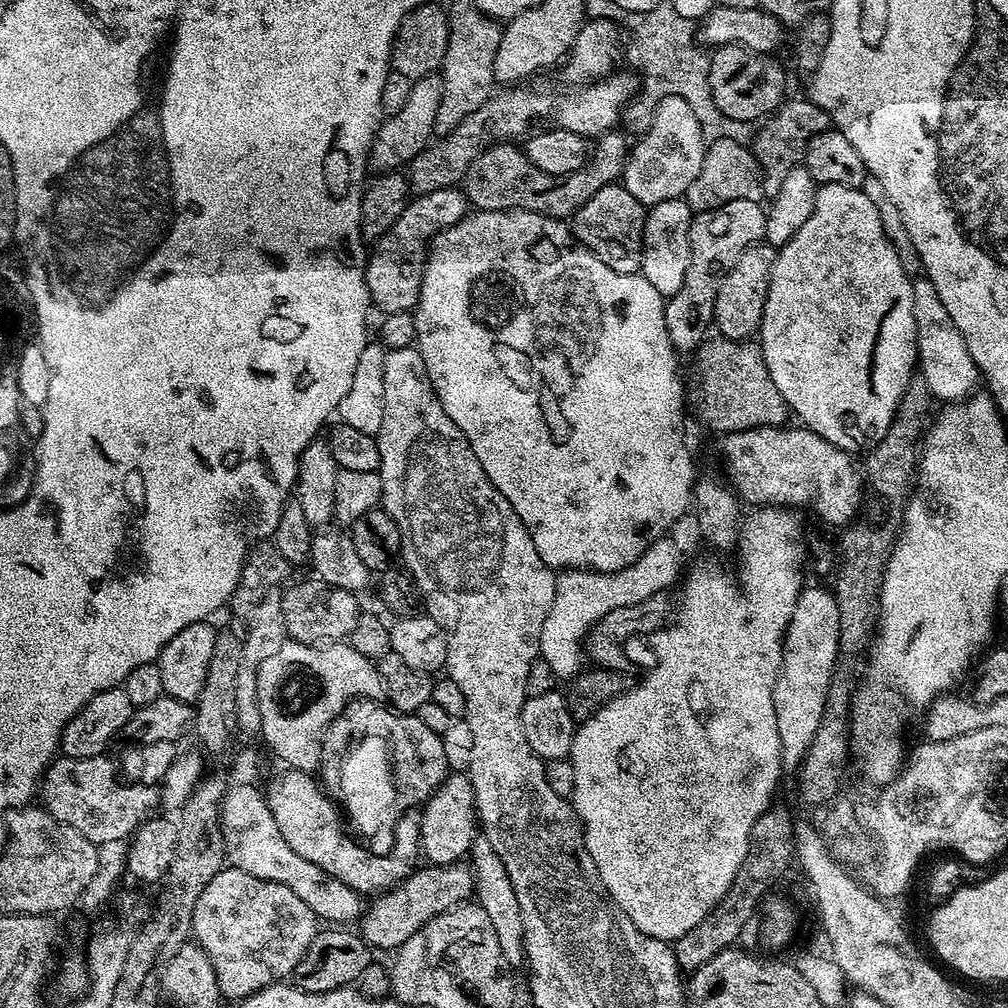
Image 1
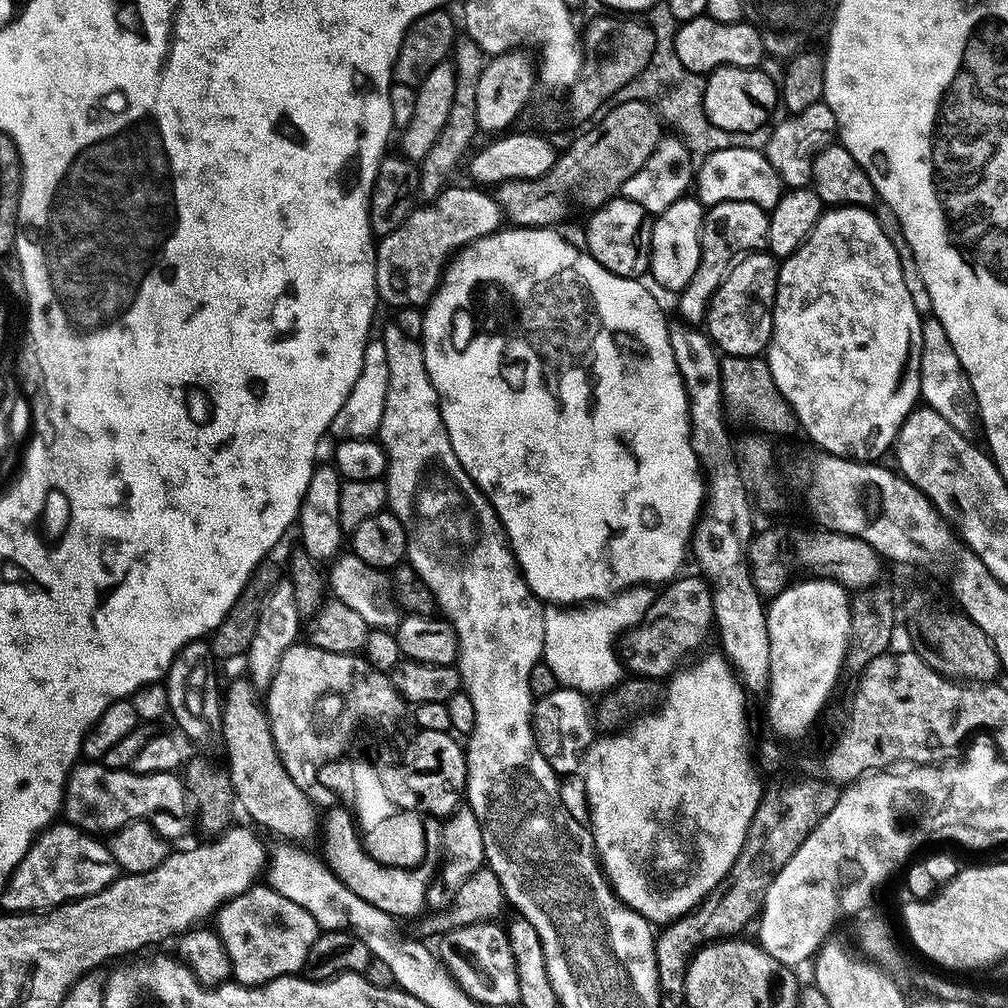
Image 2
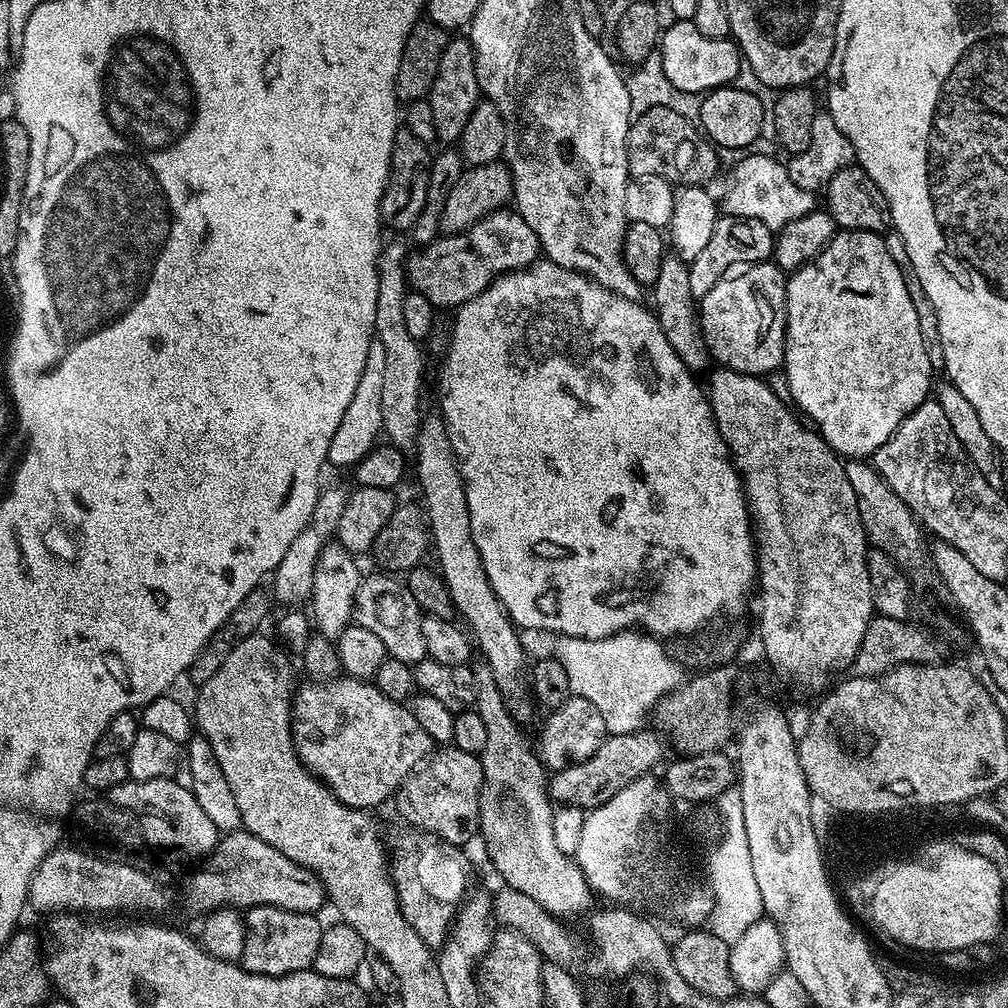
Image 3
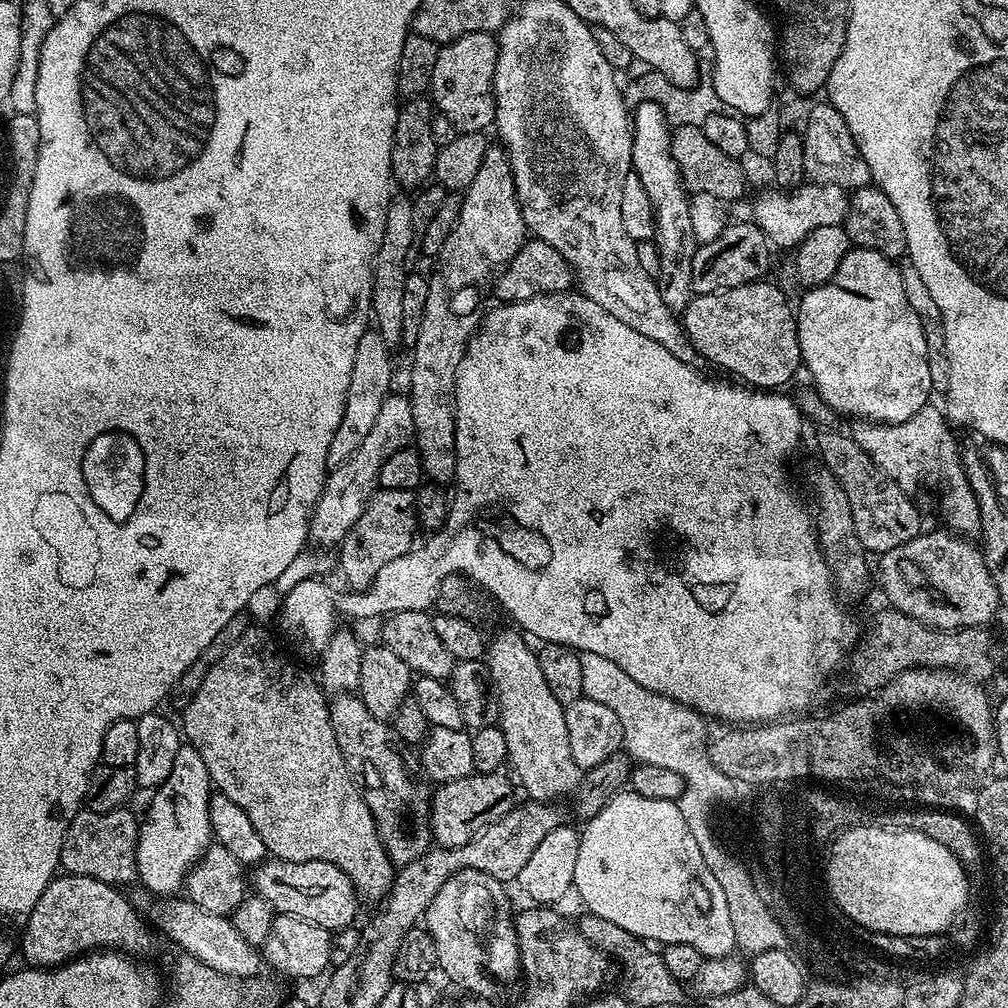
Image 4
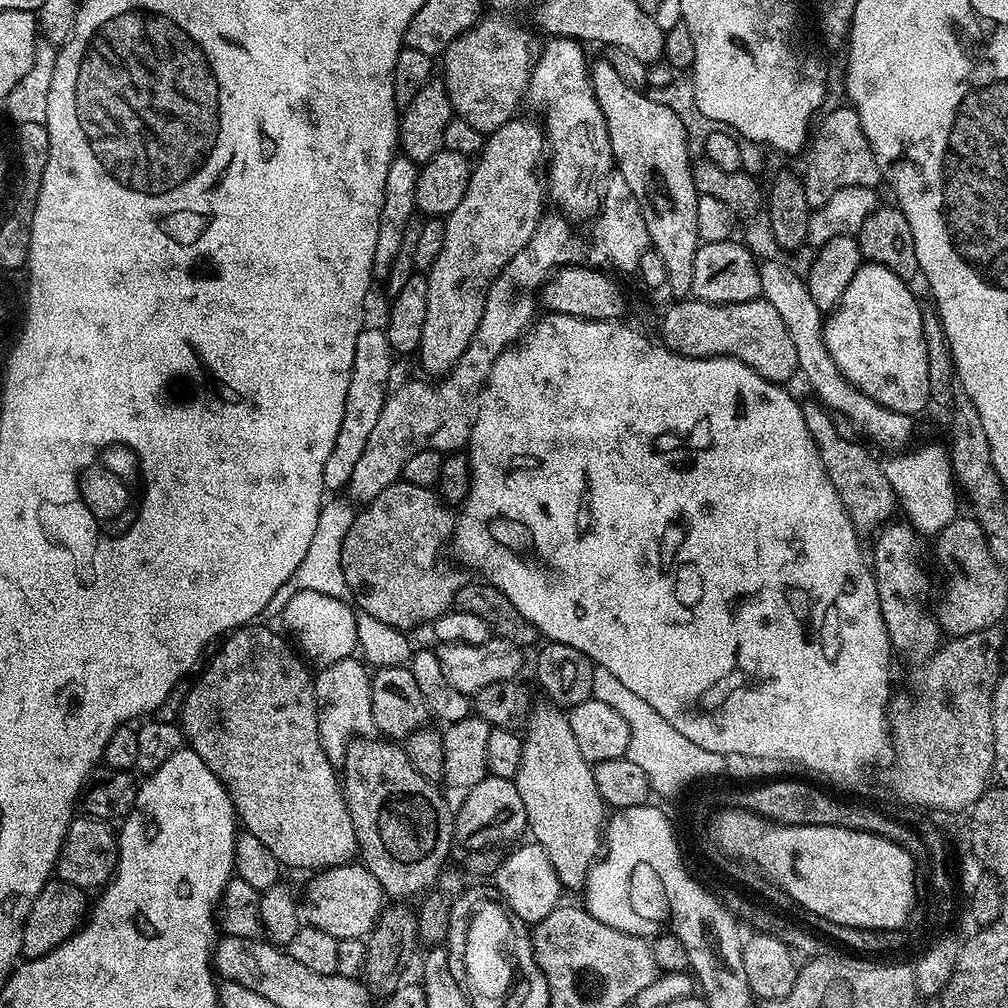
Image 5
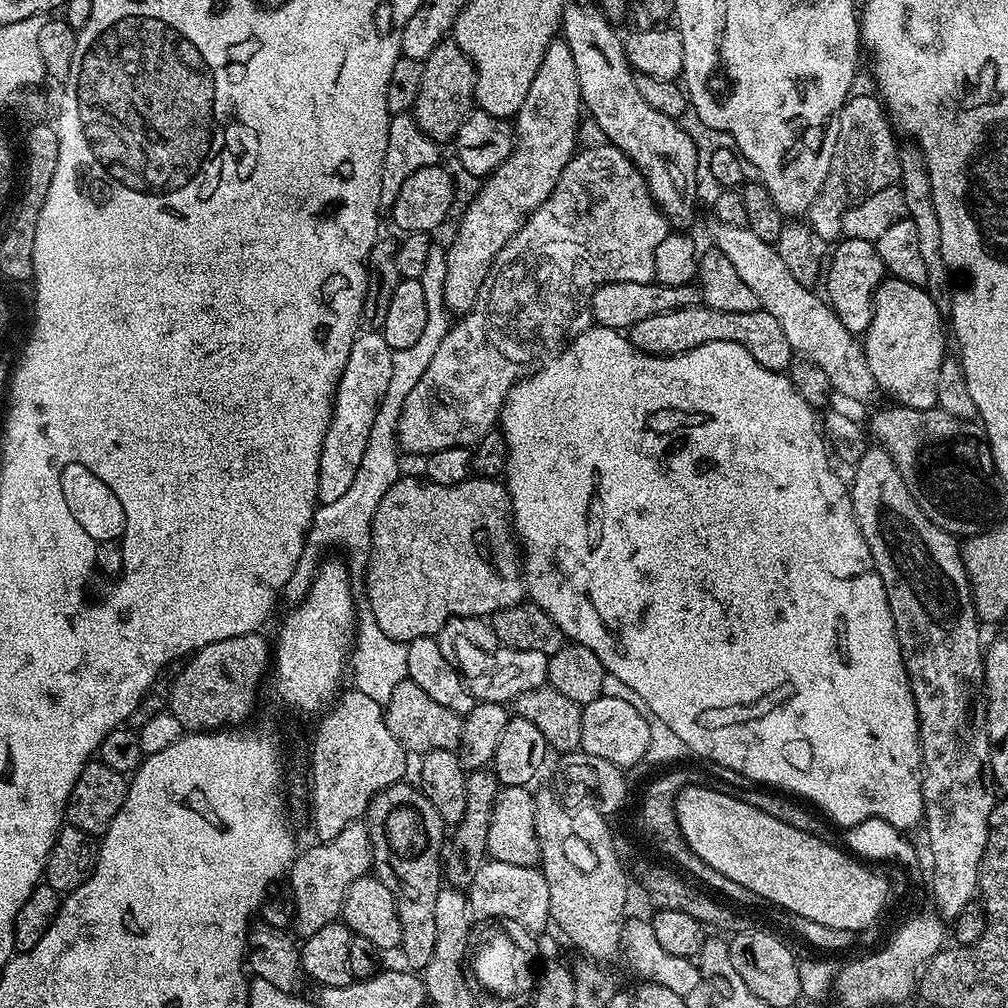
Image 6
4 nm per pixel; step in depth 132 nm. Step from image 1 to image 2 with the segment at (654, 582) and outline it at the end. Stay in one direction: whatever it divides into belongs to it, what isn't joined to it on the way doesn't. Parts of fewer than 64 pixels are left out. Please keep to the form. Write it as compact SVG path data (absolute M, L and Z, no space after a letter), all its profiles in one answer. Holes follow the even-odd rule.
M641 586L589 606L545 607L542 663L554 670L557 685L585 694L607 694L620 684L626 669L618 655L618 641L639 626L653 599L653 589Z

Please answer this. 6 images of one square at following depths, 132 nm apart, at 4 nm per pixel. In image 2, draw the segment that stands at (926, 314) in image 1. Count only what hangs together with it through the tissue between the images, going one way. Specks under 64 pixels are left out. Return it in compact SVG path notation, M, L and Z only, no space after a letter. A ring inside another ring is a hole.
M935 318L925 319L922 323L920 395L927 407L942 414L942 418L946 418L946 422L967 440L975 441L981 435L980 412L976 409L970 378L966 370L962 370L962 362L958 362L958 354L954 354L954 346L950 346L950 338L946 338L946 330L942 330L942 322Z

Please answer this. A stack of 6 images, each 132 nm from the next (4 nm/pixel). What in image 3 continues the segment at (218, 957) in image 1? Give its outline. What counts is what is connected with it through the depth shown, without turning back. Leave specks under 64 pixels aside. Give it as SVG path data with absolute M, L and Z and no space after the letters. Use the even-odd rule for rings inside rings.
M274 906L247 909L244 916L246 950L242 966L247 972L263 976L285 976L309 971L318 954L322 931L322 924L316 919L315 915L306 912L291 912Z

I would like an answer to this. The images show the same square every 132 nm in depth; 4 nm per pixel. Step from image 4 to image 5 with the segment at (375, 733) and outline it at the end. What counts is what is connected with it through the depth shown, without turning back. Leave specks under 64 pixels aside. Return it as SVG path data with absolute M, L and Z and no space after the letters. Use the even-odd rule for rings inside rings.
M387 738L376 740L353 739L348 749L344 751L342 761L342 787L344 800L348 804L348 813L354 822L356 847L359 859L364 867L378 878L380 888L385 897L396 902L408 902L411 896L419 897L427 893L435 885L445 867L444 859L454 845L456 822L453 809L448 809L448 800L439 791L437 785L432 784L414 766L410 766L408 755L399 743Z

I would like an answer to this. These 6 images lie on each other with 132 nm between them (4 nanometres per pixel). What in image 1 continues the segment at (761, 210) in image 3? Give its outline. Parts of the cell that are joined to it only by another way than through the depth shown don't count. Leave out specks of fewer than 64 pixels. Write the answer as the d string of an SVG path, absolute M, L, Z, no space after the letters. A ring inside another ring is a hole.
M722 138L713 140L705 147L702 170L698 170L698 178L690 182L686 199L693 213L714 210L726 202L739 200L760 200L765 195L764 181L760 163L756 160L751 147L747 143Z

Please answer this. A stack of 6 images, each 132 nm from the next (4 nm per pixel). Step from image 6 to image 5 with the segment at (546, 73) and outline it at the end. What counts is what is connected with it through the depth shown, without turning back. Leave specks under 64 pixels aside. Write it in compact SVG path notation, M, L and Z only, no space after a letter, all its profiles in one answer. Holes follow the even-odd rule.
M507 120L497 132L487 133L484 149L475 157L466 194L444 220L442 250L428 269L426 326L418 349L427 375L439 378L466 354L494 278L534 238L534 230L545 215L546 184L536 167L546 160L546 132L532 120Z

